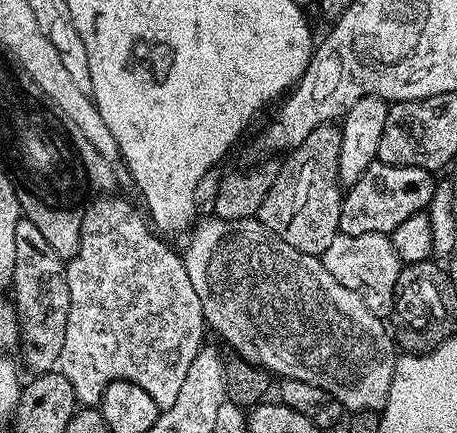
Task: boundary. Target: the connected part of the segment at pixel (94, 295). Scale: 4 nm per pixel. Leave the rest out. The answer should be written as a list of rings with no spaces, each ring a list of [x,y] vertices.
[[[106,193],[95,203],[87,202],[82,216],[82,232],[80,233],[80,245],[76,253],[66,263],[66,280],[68,281],[68,325],[64,329],[64,345],[60,349],[57,370],[61,371],[68,381],[72,381],[75,400],[82,405],[98,405],[102,402],[104,389],[112,381],[117,379],[127,379],[130,383],[140,385],[152,401],[156,401],[159,409],[165,409],[176,405],[176,397],[180,393],[180,384],[184,381],[184,376],[192,366],[192,361],[196,361],[196,353],[204,345],[202,331],[207,330],[206,319],[202,316],[200,309],[200,297],[192,289],[192,281],[188,281],[188,269],[182,264],[182,256],[176,250],[168,247],[163,238],[160,238],[152,230],[151,224],[144,218],[143,212],[138,211],[126,199],[117,199],[117,194]]]

